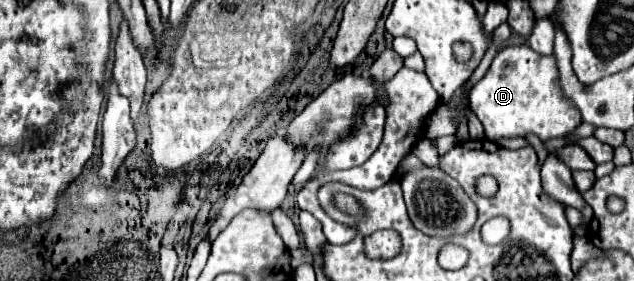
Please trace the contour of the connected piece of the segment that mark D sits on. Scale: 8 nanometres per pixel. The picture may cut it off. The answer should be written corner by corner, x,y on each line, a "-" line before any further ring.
529,45
503,47
485,77
473,85
469,105
483,123
485,138
495,142
504,137
523,137
527,133
535,133
544,142
569,135
573,127
581,123
579,111
559,89
555,59
535,53

